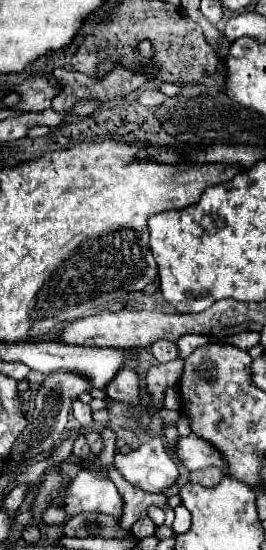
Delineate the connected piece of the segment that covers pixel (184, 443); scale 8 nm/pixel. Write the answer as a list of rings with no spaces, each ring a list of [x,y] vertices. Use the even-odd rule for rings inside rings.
[[[189,434],[187,438],[179,438],[177,454],[189,470],[201,470],[207,466],[217,466],[223,472],[227,472],[227,462],[221,456],[221,452],[217,452],[211,444],[205,444],[205,440],[201,440],[195,434]]]

